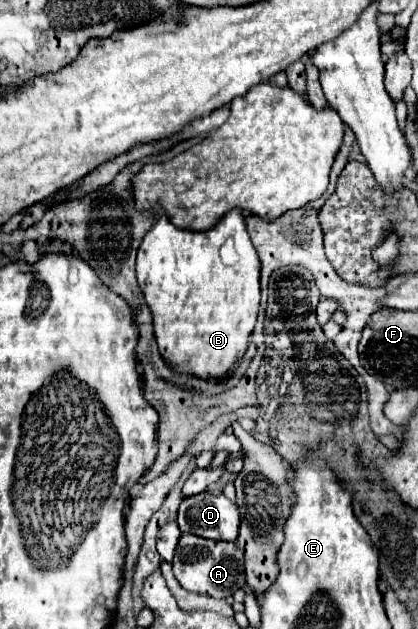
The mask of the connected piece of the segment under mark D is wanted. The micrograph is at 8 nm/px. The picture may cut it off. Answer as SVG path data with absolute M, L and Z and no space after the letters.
M213 489L187 497L179 505L179 529L205 539L235 541L239 521L241 517L237 505Z

